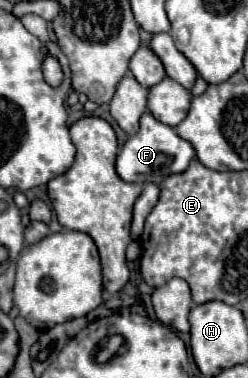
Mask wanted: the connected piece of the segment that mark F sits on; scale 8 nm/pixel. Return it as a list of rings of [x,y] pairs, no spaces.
[[[145,112],[141,116],[139,132],[125,142],[125,146],[121,148],[121,152],[117,156],[117,174],[125,182],[155,182],[155,184],[159,184],[167,176],[187,170],[193,156],[195,156],[193,146],[187,140],[179,138],[175,128],[155,120],[151,112]]]

